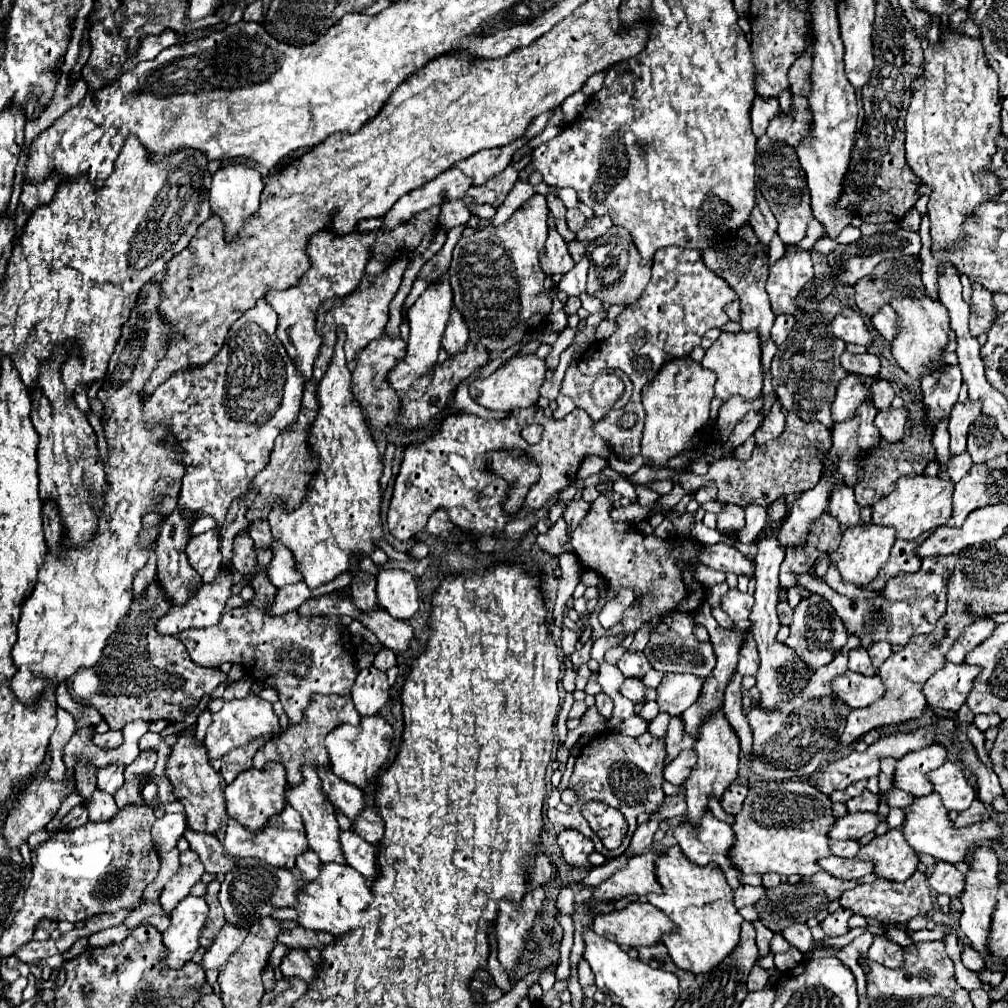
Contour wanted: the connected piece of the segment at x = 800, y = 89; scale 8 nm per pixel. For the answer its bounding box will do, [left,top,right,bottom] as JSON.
[789,40,813,96]

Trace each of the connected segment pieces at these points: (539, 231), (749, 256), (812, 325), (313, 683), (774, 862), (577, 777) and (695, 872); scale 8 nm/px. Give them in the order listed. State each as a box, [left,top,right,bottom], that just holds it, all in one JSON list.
[[449,194,551,352],[701,224,775,342],[771,322,849,428],[179,602,357,724],[729,782,835,878],[547,732,665,858],[645,846,743,974]]

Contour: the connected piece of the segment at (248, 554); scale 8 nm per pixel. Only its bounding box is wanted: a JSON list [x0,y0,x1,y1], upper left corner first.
[233,534,255,576]

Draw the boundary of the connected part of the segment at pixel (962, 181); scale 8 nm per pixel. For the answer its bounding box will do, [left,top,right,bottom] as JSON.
[905,26,1001,264]

